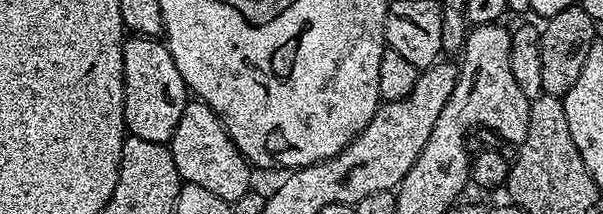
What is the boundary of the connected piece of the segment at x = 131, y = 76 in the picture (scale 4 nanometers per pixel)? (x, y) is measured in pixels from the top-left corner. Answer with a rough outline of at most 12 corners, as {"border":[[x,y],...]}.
{"border":[[125,40],[124,124],[171,142],[190,90],[167,44]]}

